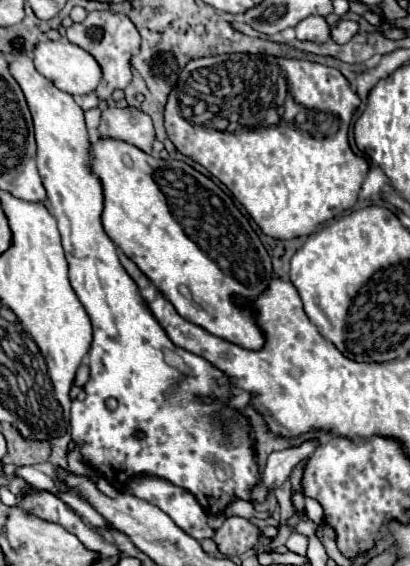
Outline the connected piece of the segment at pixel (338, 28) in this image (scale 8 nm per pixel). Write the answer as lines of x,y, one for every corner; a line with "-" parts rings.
343,18
343,20
339,20
339,22
335,22
331,26
331,40
337,42
337,44
345,44
357,34
357,30
359,30
357,22

